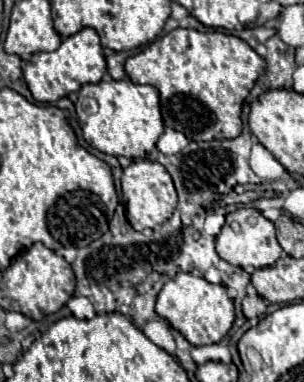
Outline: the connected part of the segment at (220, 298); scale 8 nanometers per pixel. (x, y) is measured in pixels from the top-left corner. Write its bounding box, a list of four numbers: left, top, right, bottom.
[156,272,234,346]

